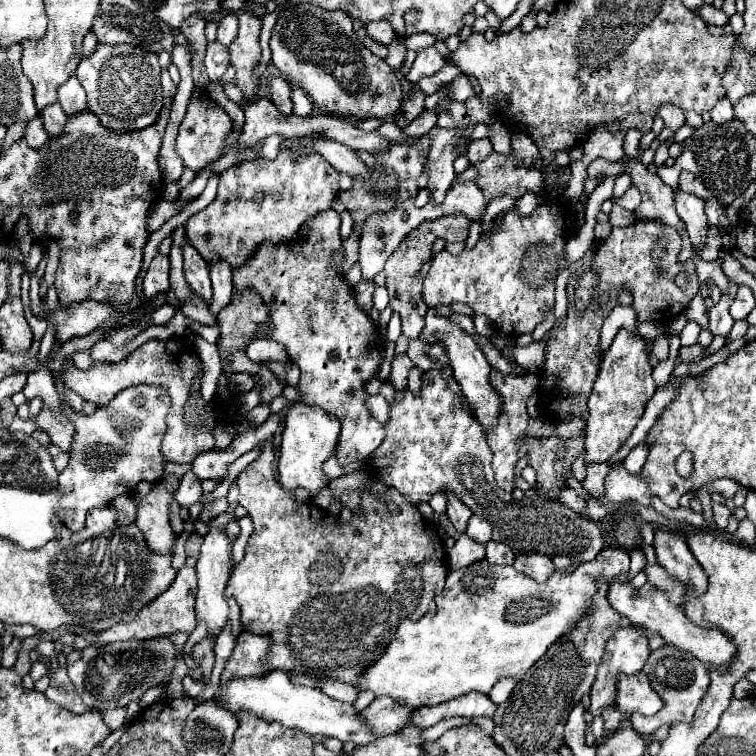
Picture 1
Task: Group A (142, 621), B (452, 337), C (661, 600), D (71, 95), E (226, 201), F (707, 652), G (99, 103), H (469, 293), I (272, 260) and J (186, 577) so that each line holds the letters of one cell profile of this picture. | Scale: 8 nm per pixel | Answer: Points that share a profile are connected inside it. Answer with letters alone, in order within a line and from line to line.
A J
B
C F
D
E
G
H
I

